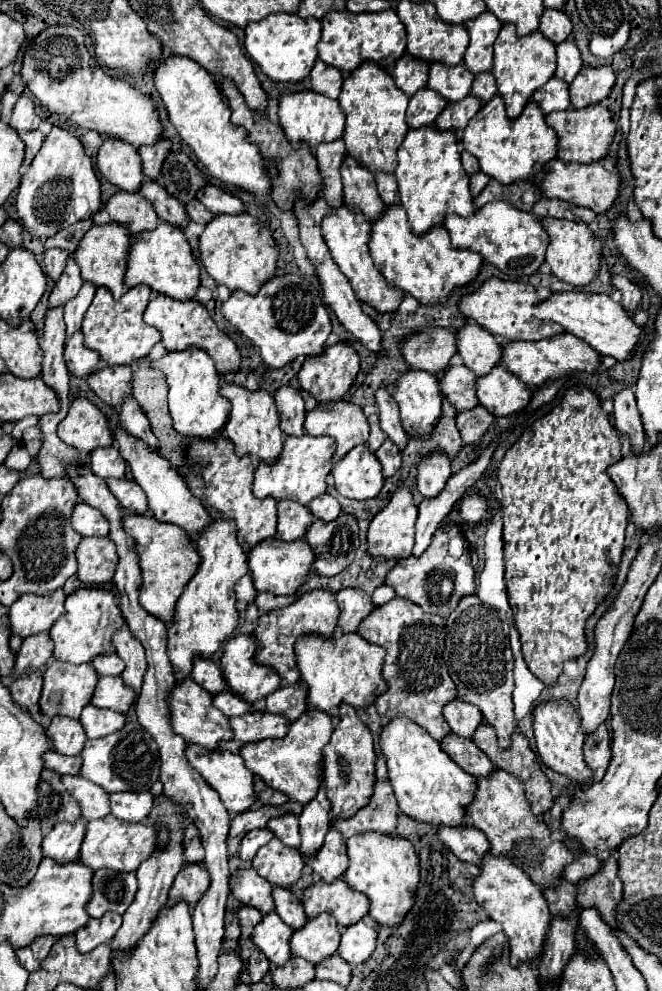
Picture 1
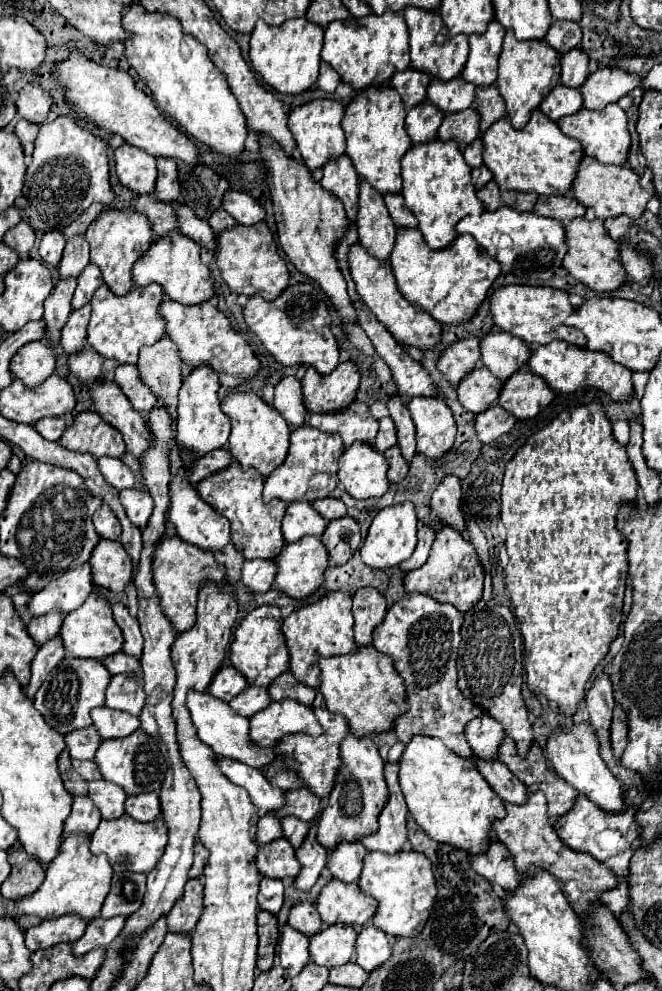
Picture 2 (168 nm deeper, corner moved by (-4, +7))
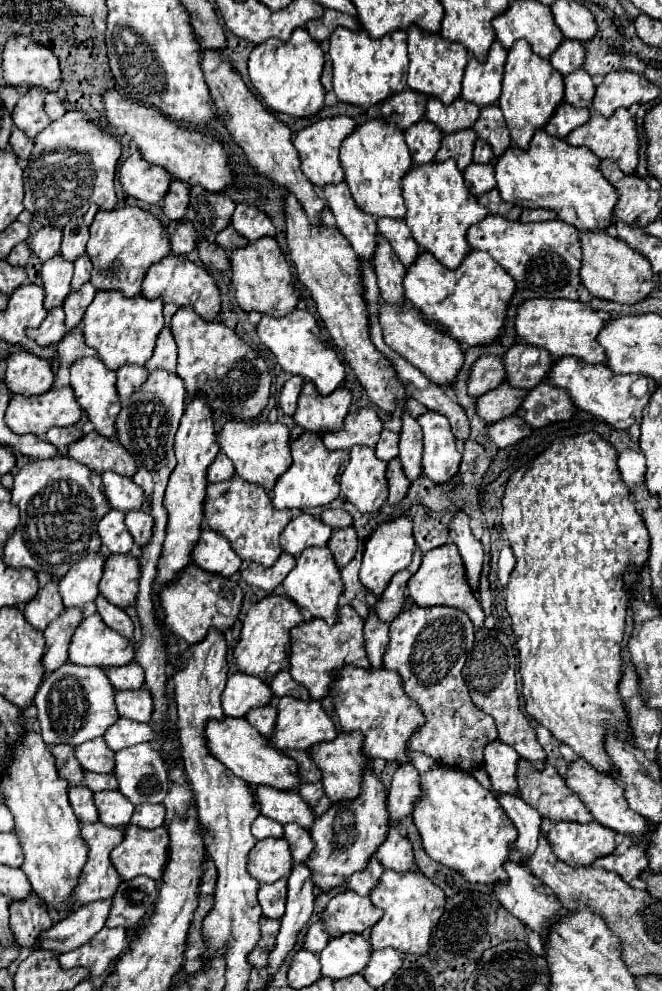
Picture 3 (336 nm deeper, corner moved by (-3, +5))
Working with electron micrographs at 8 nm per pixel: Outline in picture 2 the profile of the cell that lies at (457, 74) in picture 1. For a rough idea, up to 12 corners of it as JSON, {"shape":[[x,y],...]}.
{"shape":[[463,78],[437,82],[427,100],[443,114],[471,108],[475,86]]}

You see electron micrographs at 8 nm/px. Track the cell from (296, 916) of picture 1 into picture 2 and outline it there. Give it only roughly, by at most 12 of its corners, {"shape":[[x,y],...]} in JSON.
{"shape":[[315,906],[291,908],[289,926],[313,936],[323,930]]}

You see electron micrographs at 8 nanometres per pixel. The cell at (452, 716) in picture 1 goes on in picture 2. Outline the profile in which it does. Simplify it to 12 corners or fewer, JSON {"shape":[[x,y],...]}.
{"shape":[[489,714],[465,736],[477,758],[497,760],[505,730]]}

